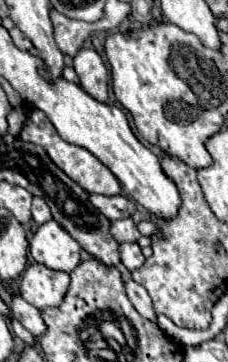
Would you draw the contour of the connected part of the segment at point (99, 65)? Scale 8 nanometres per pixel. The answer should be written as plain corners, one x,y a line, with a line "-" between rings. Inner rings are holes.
81,48
73,58
73,68
79,76
81,88
99,102
107,102
107,78
109,72
101,56
91,48

